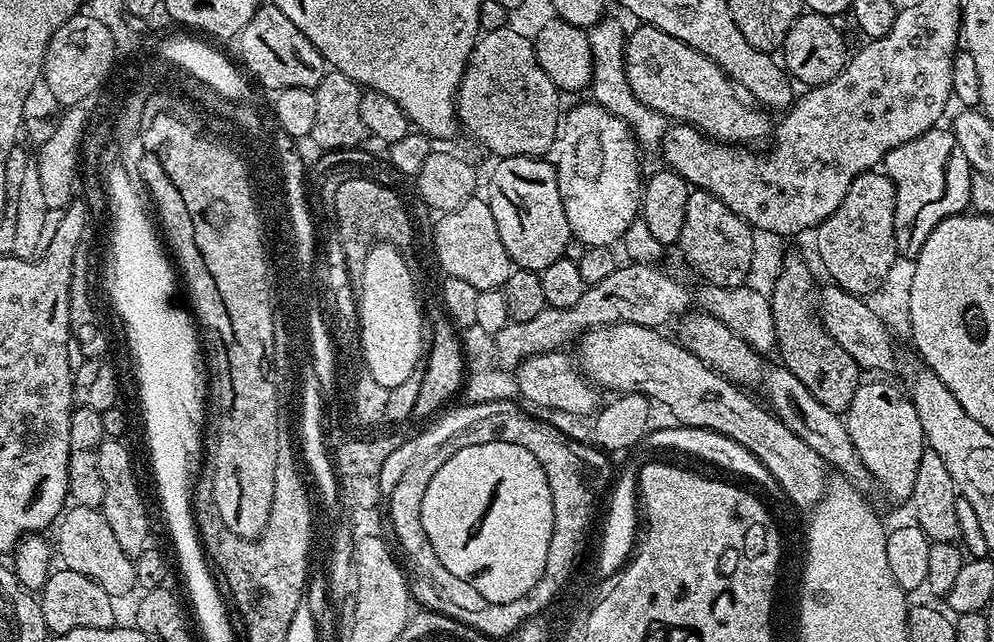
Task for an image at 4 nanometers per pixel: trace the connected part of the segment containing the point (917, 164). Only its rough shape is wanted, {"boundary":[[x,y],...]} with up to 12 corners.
{"boundary":[[947,127],[894,146],[894,242],[914,258],[969,207],[972,167]]}

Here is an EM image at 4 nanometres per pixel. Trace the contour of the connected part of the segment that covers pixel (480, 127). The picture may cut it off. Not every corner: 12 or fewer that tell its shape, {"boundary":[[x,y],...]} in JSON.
{"boundary":[[512,26],[477,39],[456,115],[493,157],[543,157],[561,93]]}

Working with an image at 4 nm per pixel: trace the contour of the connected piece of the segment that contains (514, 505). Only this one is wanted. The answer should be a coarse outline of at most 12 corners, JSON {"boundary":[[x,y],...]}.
{"boundary":[[495,440],[443,463],[421,522],[487,603],[544,572],[542,466]]}

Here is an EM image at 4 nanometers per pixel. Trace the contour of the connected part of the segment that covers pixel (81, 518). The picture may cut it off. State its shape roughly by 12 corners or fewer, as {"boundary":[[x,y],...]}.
{"boundary":[[65,507],[54,552],[113,598],[137,587],[136,561],[99,508]]}

